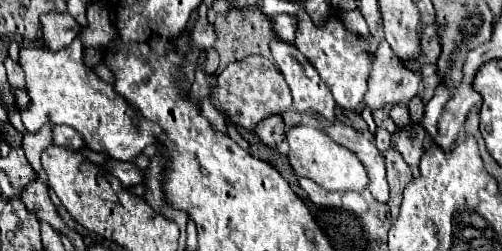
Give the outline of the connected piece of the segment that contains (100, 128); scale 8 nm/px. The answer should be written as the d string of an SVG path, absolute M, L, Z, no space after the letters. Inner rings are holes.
M74 39L70 47L60 51L48 47L20 49L20 67L26 73L26 91L32 99L28 109L22 109L24 129L28 133L38 133L44 123L72 125L84 137L88 149L108 153L112 159L132 161L148 145L158 141L162 129L154 121L140 117L128 101L118 97L114 85L104 83L94 69L84 63L82 53L84 45L80 39Z

